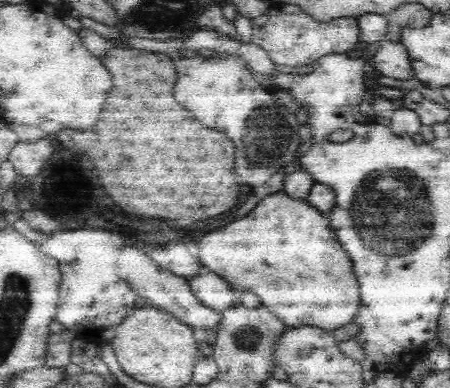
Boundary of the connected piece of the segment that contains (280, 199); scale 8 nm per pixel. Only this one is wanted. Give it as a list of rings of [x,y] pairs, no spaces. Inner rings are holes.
[[[284,189],[265,196],[256,208],[240,220],[234,220],[218,230],[204,234],[198,240],[198,260],[208,272],[218,274],[230,285],[235,302],[243,293],[257,294],[259,301],[272,314],[279,318],[285,326],[293,329],[312,326],[317,329],[332,331],[346,326],[356,316],[360,298],[356,276],[352,274],[352,262],[336,242],[330,226],[328,214],[316,211],[306,200],[286,196]]]

